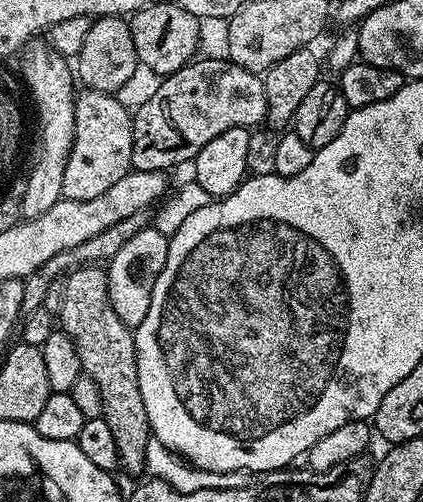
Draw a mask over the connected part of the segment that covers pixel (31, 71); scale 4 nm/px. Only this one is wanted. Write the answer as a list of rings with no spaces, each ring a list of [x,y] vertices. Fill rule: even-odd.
[[[32,43],[22,53],[23,76],[27,79],[27,88],[35,103],[35,112],[39,115],[39,153],[35,156],[35,165],[27,176],[27,185],[23,188],[23,196],[21,195],[21,212],[28,220],[45,214],[49,206],[63,199],[61,181],[65,179],[65,162],[69,162],[69,150],[73,150],[73,134],[76,130],[77,80],[72,65],[70,68],[67,65],[70,64],[68,57],[57,54],[50,43],[39,43]]]

